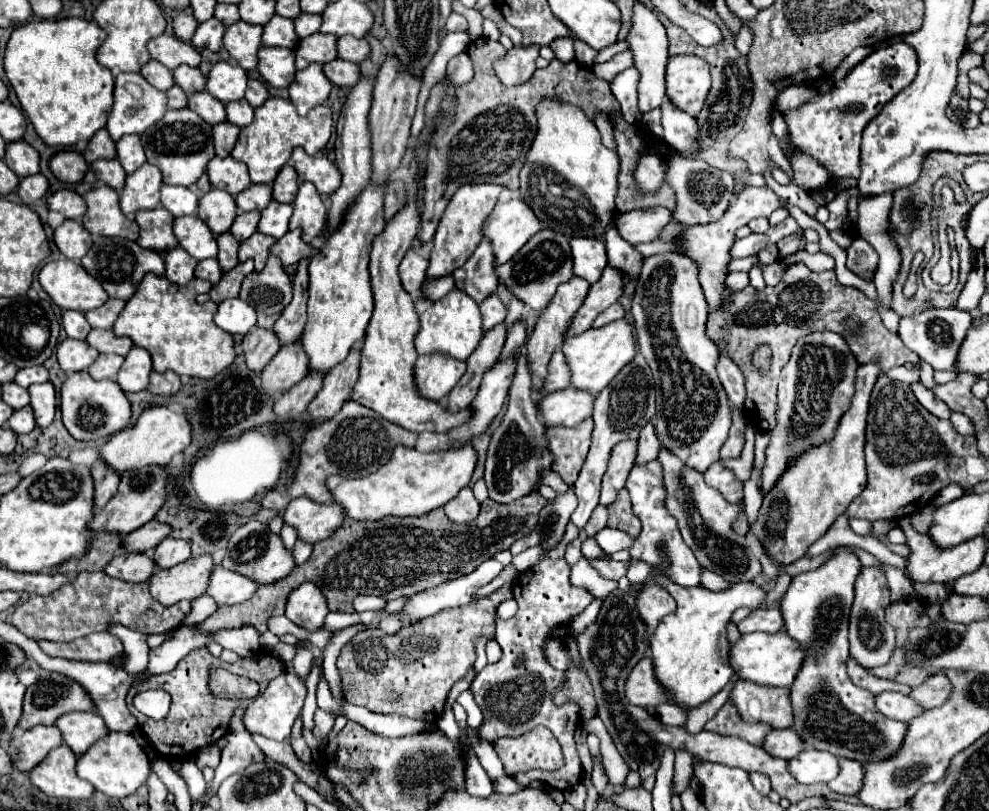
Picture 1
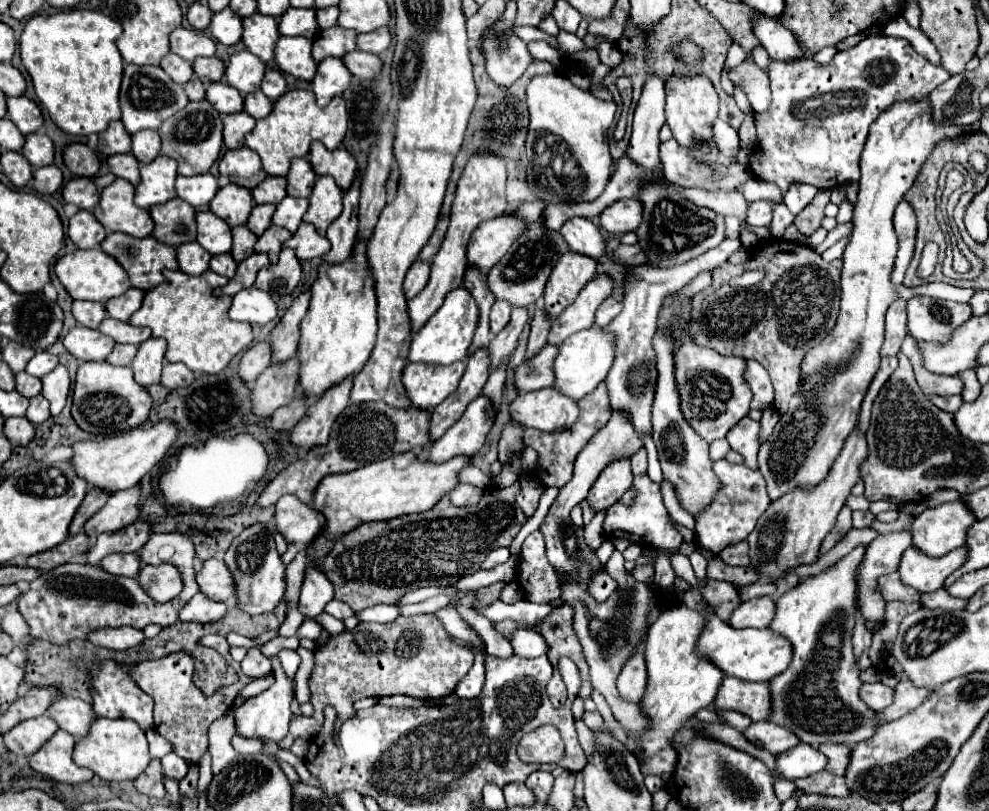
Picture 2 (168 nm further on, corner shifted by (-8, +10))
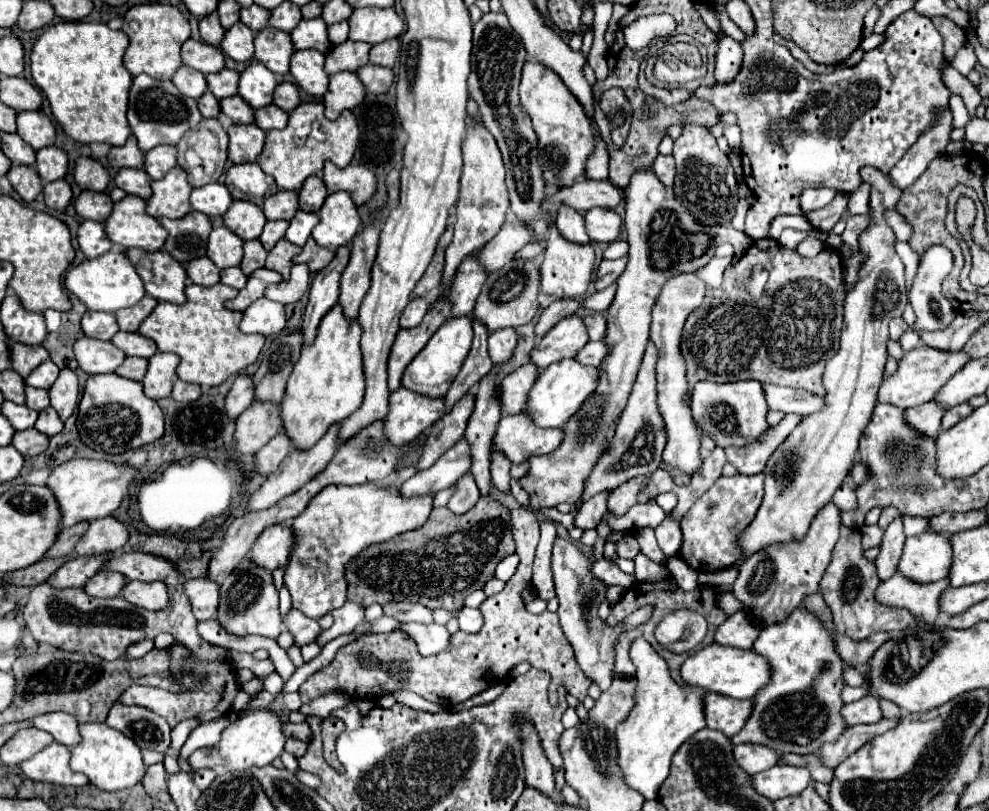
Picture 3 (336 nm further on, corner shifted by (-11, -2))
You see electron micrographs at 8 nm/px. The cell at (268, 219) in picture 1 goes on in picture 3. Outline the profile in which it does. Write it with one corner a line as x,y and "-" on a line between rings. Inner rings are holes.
298,210
298,216
294,216
294,220
290,220
290,226
286,230
286,240
290,240
296,246
304,246
306,240
310,238
310,234
312,234
312,228
318,222
320,222
318,214

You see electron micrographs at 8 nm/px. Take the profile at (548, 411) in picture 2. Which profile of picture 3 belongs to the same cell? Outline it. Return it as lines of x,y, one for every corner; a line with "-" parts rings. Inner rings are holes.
504,416
494,436
494,448
510,464
526,462
530,456
550,454
562,442
562,430
534,428
526,416

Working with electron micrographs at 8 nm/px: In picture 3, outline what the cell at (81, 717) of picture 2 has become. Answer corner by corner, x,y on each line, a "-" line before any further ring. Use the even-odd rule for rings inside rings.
50,712
50,714
42,714
38,718
32,720
34,728
46,730
54,736
56,742
74,748
74,744
78,744
80,736
78,736
78,720
74,720
74,716
66,714
66,712

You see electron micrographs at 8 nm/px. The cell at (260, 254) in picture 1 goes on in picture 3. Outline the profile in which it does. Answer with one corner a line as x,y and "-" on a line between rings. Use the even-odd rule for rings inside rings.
280,240
280,242
268,252
266,268
280,272
282,278
288,280
288,278
290,278
290,268
292,268
292,258
294,258
296,254
300,254
300,252
302,252
300,246
294,246
294,244
288,242
288,240

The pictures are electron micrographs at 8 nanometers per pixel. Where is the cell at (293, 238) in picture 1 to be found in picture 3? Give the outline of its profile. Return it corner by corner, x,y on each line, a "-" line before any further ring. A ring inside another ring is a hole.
310,238
310,240
306,242
306,246
302,248
302,254
298,254
298,256
294,258
294,262
296,262
296,264
306,262
306,264
310,266
310,272
312,272
312,274
316,274
316,272
324,270
324,268
332,262
332,258
334,258
334,256
336,256
336,254
334,254
332,250
318,246
318,244
316,244
316,240
314,240
314,238

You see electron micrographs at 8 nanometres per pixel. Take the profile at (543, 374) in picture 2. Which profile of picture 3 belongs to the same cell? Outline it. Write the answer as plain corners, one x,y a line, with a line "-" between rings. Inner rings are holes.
526,364
518,368
516,372
504,376
500,382
498,398
500,398
500,408
506,414
520,414
522,408
526,408
526,392
530,392
534,380
536,380
538,370
532,364

